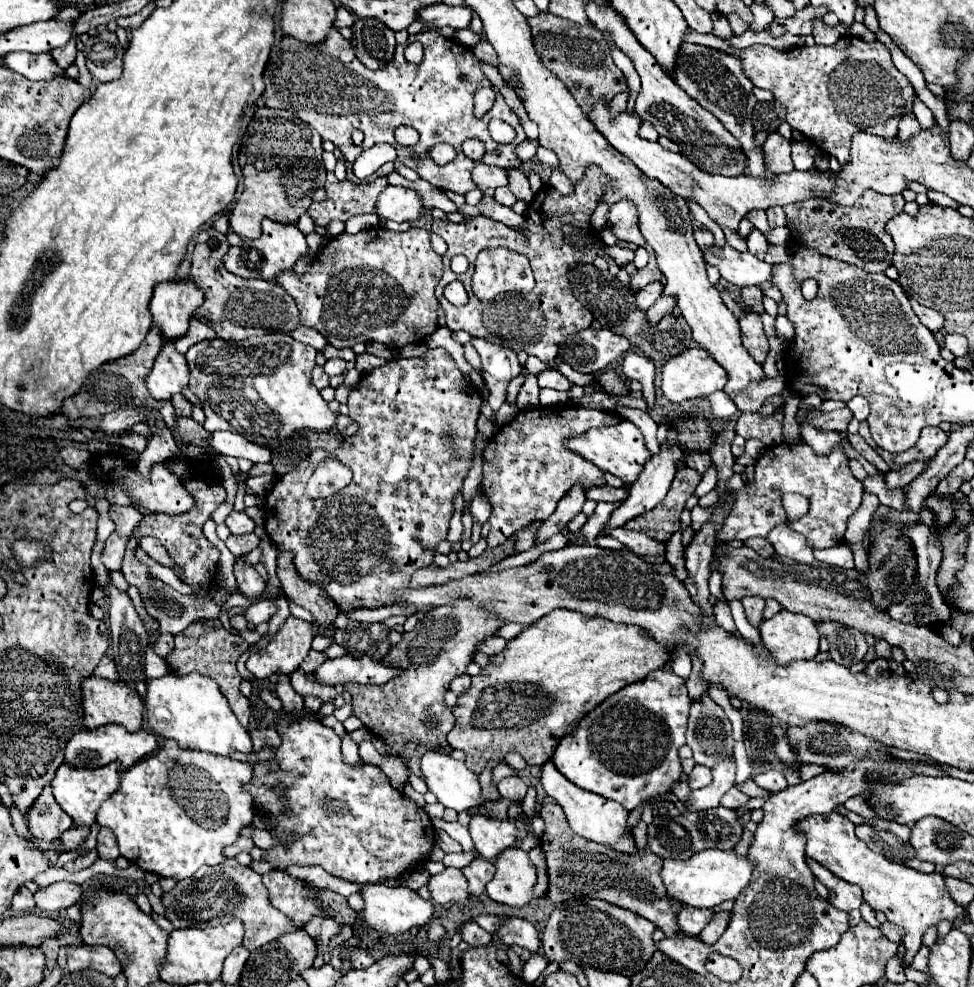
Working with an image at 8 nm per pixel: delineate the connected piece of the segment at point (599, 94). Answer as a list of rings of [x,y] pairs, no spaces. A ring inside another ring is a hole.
[[[541,12],[539,16],[529,18],[529,26],[533,32],[535,50],[543,64],[565,82],[581,108],[589,104],[589,100],[611,100],[627,88],[623,72],[615,66],[609,46],[595,26],[579,26],[567,20],[557,20],[551,12]]]

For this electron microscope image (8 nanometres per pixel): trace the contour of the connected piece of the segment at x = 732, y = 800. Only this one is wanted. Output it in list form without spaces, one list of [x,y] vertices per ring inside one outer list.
[[[731,788],[731,790],[721,798],[721,806],[725,806],[725,808],[745,808],[749,800],[751,800],[751,798],[749,798],[747,794],[739,792],[737,788]]]

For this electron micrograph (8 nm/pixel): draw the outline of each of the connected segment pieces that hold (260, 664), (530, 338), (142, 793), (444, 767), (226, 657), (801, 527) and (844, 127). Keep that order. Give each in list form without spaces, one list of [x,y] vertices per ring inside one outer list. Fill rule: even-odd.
[[[289,616],[267,648],[251,654],[247,660],[247,670],[255,678],[269,678],[275,672],[291,674],[299,668],[301,660],[311,650],[311,640],[315,632],[305,620]]]
[[[589,168],[589,172],[585,174],[585,180],[581,180],[581,184],[575,184],[575,194],[573,196],[561,196],[557,194],[553,188],[545,186],[535,198],[533,204],[529,204],[529,210],[525,214],[527,218],[527,234],[521,234],[519,230],[513,230],[501,222],[489,220],[485,216],[477,216],[477,218],[467,218],[465,222],[453,224],[449,220],[433,220],[431,232],[439,234],[449,250],[443,256],[443,278],[437,286],[437,300],[441,302],[443,310],[445,310],[445,324],[449,330],[457,332],[457,330],[465,330],[471,336],[479,336],[485,338],[487,342],[493,344],[501,344],[507,346],[515,352],[525,350],[529,356],[537,356],[541,362],[549,364],[561,344],[575,332],[589,328],[593,322],[591,312],[575,300],[575,296],[569,290],[569,278],[567,278],[567,270],[577,264],[577,262],[593,262],[595,260],[595,252],[583,248],[583,242],[587,244],[595,244],[601,246],[599,240],[595,240],[595,232],[589,226],[589,216],[593,214],[593,210],[597,208],[597,204],[601,202],[601,192],[605,192],[605,188],[609,186],[609,180],[605,180],[605,176],[601,176],[601,172],[597,172],[597,168]],[[483,248],[511,248],[523,256],[529,258],[533,274],[535,274],[535,288],[529,294],[507,294],[507,300],[491,300],[489,304],[479,302],[473,292],[471,292],[471,276],[475,270],[475,258]],[[463,254],[469,260],[469,270],[465,274],[455,274],[451,270],[451,258]],[[459,280],[463,282],[467,294],[469,294],[469,302],[465,306],[453,306],[451,302],[447,302],[447,298],[443,296],[443,288],[453,282]]]
[[[165,740],[155,754],[145,758],[145,762],[137,762],[121,772],[121,786],[109,800],[105,800],[105,804],[101,804],[97,824],[109,826],[115,832],[121,856],[125,856],[131,864],[145,872],[179,882],[183,878],[191,878],[205,864],[215,866],[225,862],[223,850],[235,844],[239,832],[253,820],[251,808],[255,808],[255,800],[245,790],[251,780],[253,766],[247,762],[209,756],[207,752],[183,750],[177,742]]]
[[[425,752],[421,756],[421,772],[423,772],[423,778],[429,786],[429,792],[437,796],[437,800],[445,806],[445,808],[453,808],[457,812],[463,812],[467,808],[473,808],[477,804],[481,804],[481,786],[479,786],[479,780],[477,776],[459,760],[451,758],[451,756],[445,756],[441,752]]]
[[[209,620],[203,626],[201,626],[201,622],[193,622],[189,628],[185,628],[185,632],[177,634],[175,640],[177,640],[175,650],[165,658],[167,664],[169,664],[169,668],[171,668],[171,672],[175,676],[187,676],[189,672],[199,672],[199,674],[209,676],[211,680],[215,680],[219,684],[219,690],[227,698],[231,710],[239,718],[241,726],[247,728],[253,714],[251,714],[249,702],[239,692],[241,676],[239,676],[235,664],[237,664],[237,658],[249,648],[249,644],[239,634],[227,632],[219,620]]]
[[[779,444],[767,448],[755,464],[755,486],[735,490],[737,500],[733,512],[727,516],[723,528],[717,532],[719,542],[747,540],[753,536],[767,536],[779,524],[789,524],[795,532],[803,534],[813,548],[831,548],[843,542],[849,516],[861,504],[861,482],[847,470],[845,454],[831,452],[829,456],[817,456],[807,444]],[[785,492],[799,492],[809,498],[809,512],[789,522],[781,506]]]
[[[687,32],[685,34],[687,42],[693,44],[703,44],[709,48],[723,50],[727,54],[741,56],[745,74],[753,80],[757,88],[771,90],[775,94],[775,100],[779,100],[785,110],[787,110],[787,122],[791,124],[793,130],[799,130],[805,138],[809,138],[813,144],[819,146],[819,150],[835,156],[841,164],[849,162],[849,150],[851,150],[851,136],[855,132],[869,132],[881,138],[895,138],[899,130],[899,120],[905,114],[913,112],[913,100],[917,98],[915,88],[903,76],[891,60],[891,52],[887,46],[879,40],[875,42],[865,42],[855,36],[843,36],[837,44],[831,46],[797,46],[791,50],[775,50],[769,46],[749,46],[745,50],[733,50],[727,40],[717,38],[713,34],[697,34],[697,32]]]

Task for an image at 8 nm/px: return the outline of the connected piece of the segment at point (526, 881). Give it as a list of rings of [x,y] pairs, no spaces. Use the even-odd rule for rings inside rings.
[[[507,848],[497,856],[495,878],[487,884],[491,900],[507,906],[525,906],[531,902],[531,890],[535,886],[535,866],[521,848]]]

